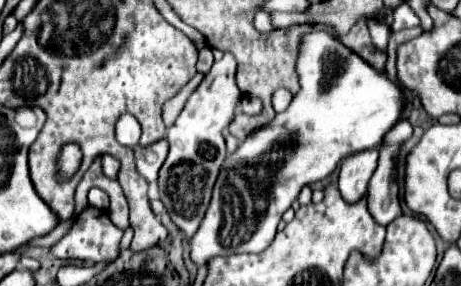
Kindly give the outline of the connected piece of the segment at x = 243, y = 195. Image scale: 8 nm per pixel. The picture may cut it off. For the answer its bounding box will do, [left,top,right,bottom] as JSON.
[190,31,408,267]

